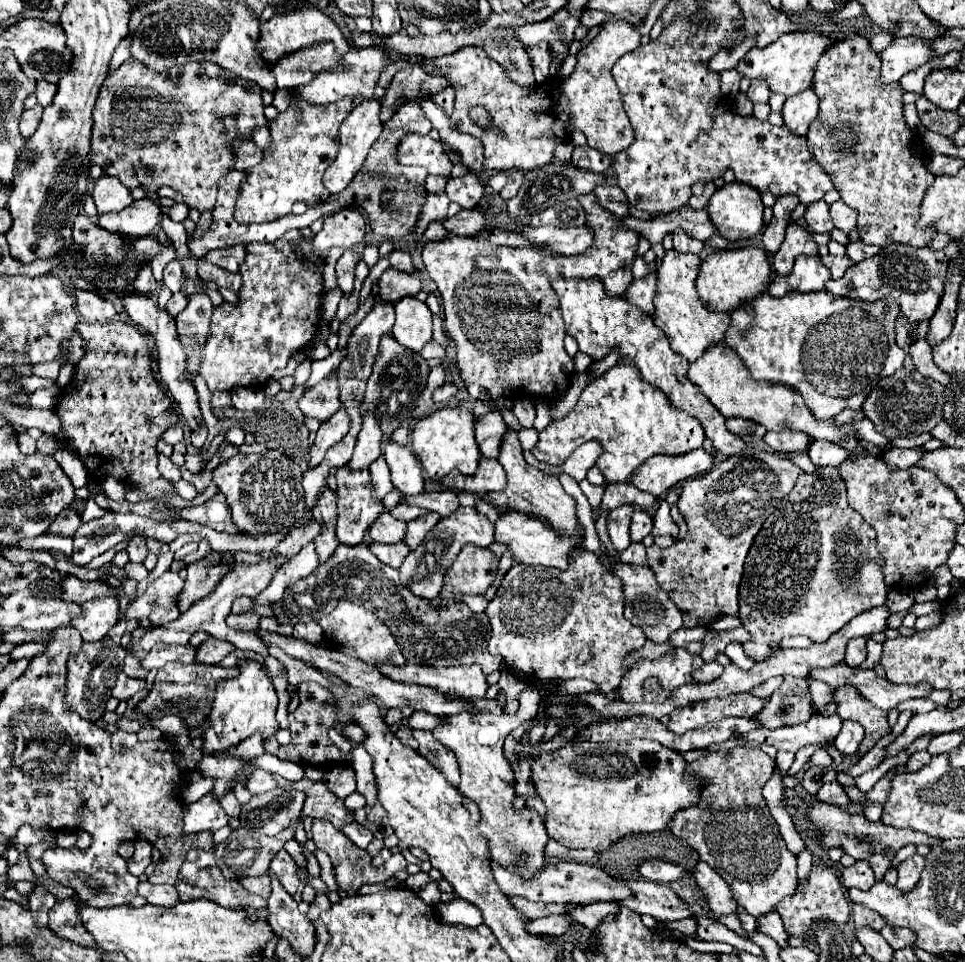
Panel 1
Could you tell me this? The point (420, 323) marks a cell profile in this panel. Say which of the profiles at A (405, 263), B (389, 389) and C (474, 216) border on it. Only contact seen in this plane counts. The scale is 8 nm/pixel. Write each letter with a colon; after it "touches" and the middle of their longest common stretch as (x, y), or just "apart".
A: apart
B: touches (403, 346)
C: apart

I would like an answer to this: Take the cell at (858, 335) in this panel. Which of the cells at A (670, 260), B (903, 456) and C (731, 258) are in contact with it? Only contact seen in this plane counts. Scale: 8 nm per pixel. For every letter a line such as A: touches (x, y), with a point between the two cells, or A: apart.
A: touches (727, 327)
B: apart
C: touches (748, 300)

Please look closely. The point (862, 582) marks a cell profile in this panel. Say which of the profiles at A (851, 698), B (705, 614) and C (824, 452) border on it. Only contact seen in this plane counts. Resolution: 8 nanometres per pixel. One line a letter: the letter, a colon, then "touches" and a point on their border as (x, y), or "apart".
A: apart
B: touches (755, 538)
C: touches (829, 465)

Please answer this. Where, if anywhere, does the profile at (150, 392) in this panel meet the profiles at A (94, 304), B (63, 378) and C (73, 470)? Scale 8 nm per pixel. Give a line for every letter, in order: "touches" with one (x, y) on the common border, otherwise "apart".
A: touches (97, 322)
B: touches (70, 378)
C: touches (76, 457)

